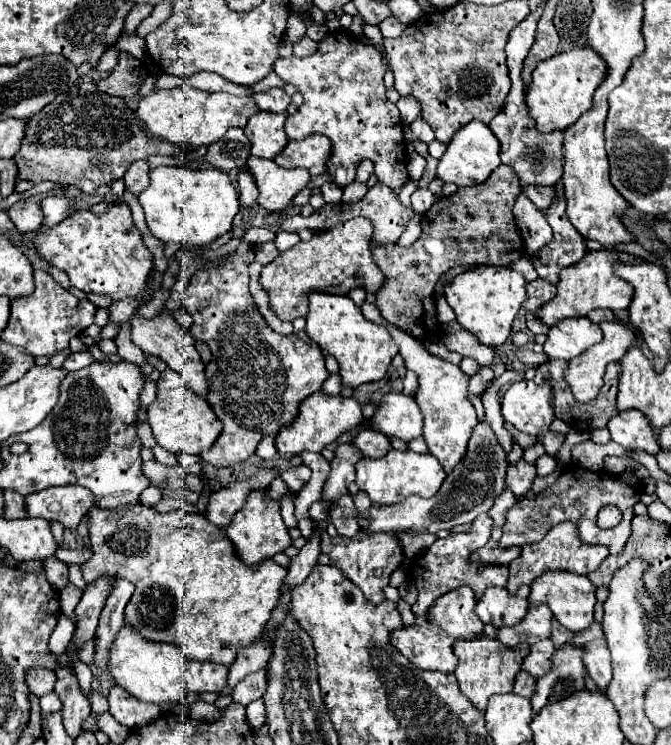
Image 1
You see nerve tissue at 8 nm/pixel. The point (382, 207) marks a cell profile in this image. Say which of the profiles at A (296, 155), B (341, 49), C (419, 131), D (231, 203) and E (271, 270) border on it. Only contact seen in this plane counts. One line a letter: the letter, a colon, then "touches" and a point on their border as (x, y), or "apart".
A: apart
B: touches (387, 185)
C: apart
D: apart
E: touches (371, 223)

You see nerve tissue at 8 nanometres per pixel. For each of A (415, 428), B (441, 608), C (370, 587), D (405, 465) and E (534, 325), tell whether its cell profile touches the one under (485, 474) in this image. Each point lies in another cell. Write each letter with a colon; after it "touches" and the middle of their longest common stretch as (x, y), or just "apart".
A: apart
B: apart
C: touches (377, 531)
D: touches (418, 495)
E: apart

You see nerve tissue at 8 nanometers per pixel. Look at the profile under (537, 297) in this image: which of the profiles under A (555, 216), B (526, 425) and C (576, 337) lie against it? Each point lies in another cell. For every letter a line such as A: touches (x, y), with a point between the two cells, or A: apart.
A: touches (547, 280)
B: apart
C: apart

